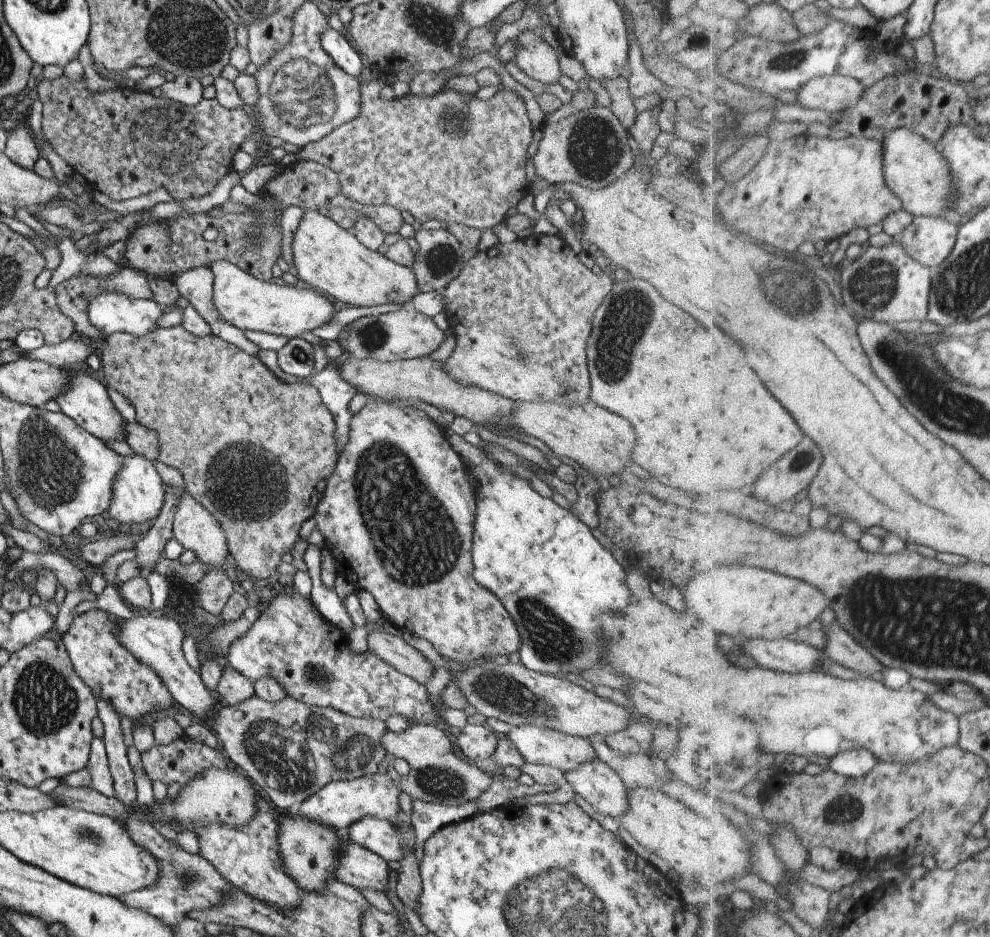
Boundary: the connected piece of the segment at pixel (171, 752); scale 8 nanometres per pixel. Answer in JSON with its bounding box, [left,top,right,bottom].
[140,737,229,787]

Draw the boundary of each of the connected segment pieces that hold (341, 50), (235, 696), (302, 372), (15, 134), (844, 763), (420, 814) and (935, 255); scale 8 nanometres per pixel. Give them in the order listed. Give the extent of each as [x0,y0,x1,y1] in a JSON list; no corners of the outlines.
[[320,27,361,78],[215,666,254,705],[276,337,314,378],[4,115,39,169],[829,750,880,778],[409,799,475,868],[900,217,959,269]]

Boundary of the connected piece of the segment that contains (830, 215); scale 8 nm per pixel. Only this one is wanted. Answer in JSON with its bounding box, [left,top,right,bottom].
[696,133,904,252]

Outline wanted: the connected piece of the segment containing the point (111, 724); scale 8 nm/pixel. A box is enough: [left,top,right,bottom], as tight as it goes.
[96,701,135,805]

